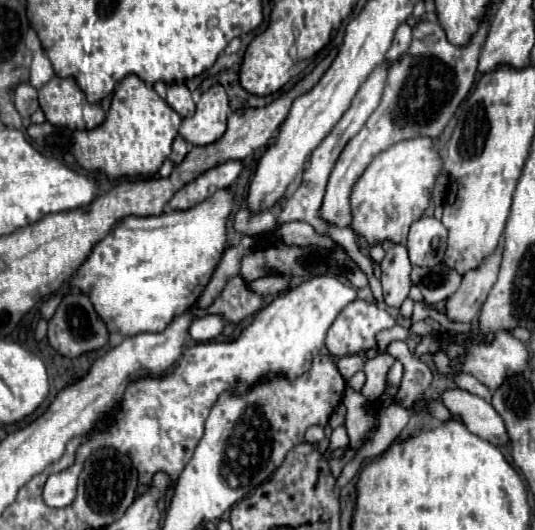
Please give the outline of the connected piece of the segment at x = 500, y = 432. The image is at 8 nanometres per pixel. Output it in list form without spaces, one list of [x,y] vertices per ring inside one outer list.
[[[449,389],[441,393],[441,401],[453,415],[459,415],[463,419],[463,425],[471,433],[487,439],[497,447],[509,445],[509,435],[503,419],[485,399],[463,389]]]

